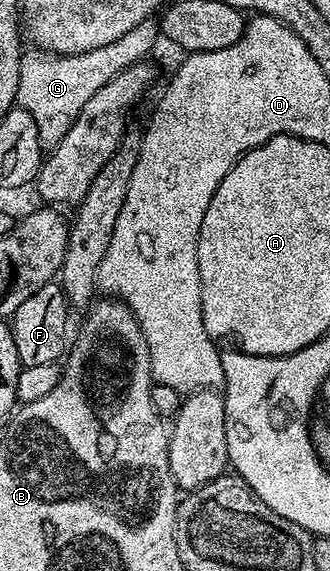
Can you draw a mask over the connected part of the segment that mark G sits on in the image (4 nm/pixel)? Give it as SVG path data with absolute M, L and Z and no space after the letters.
M153 18L140 21L136 29L128 29L124 37L116 37L108 45L100 45L100 49L92 49L88 53L75 55L55 55L52 51L41 49L27 50L20 65L20 85L18 86L17 106L32 113L32 121L36 121L38 136L43 148L53 149L60 141L64 141L64 133L72 129L76 117L80 117L80 109L90 100L116 73L128 69L133 63L141 63L146 54L160 40L160 27Z

